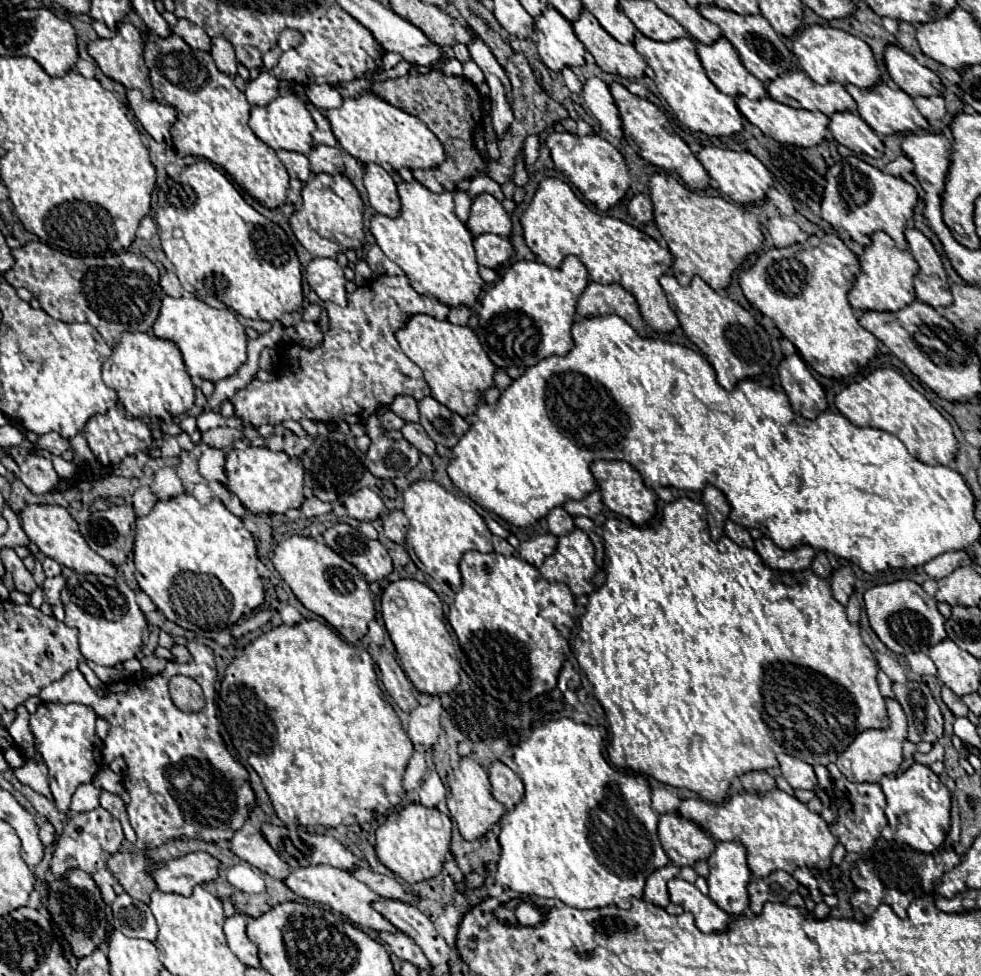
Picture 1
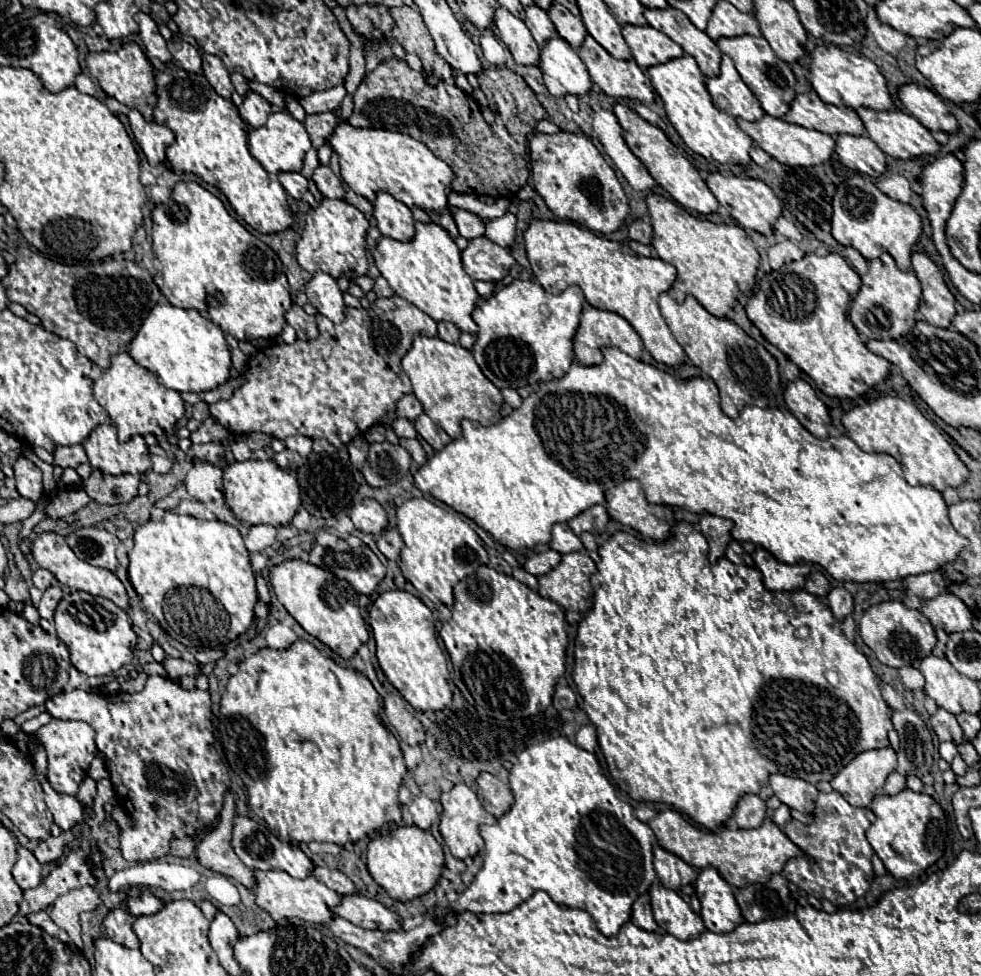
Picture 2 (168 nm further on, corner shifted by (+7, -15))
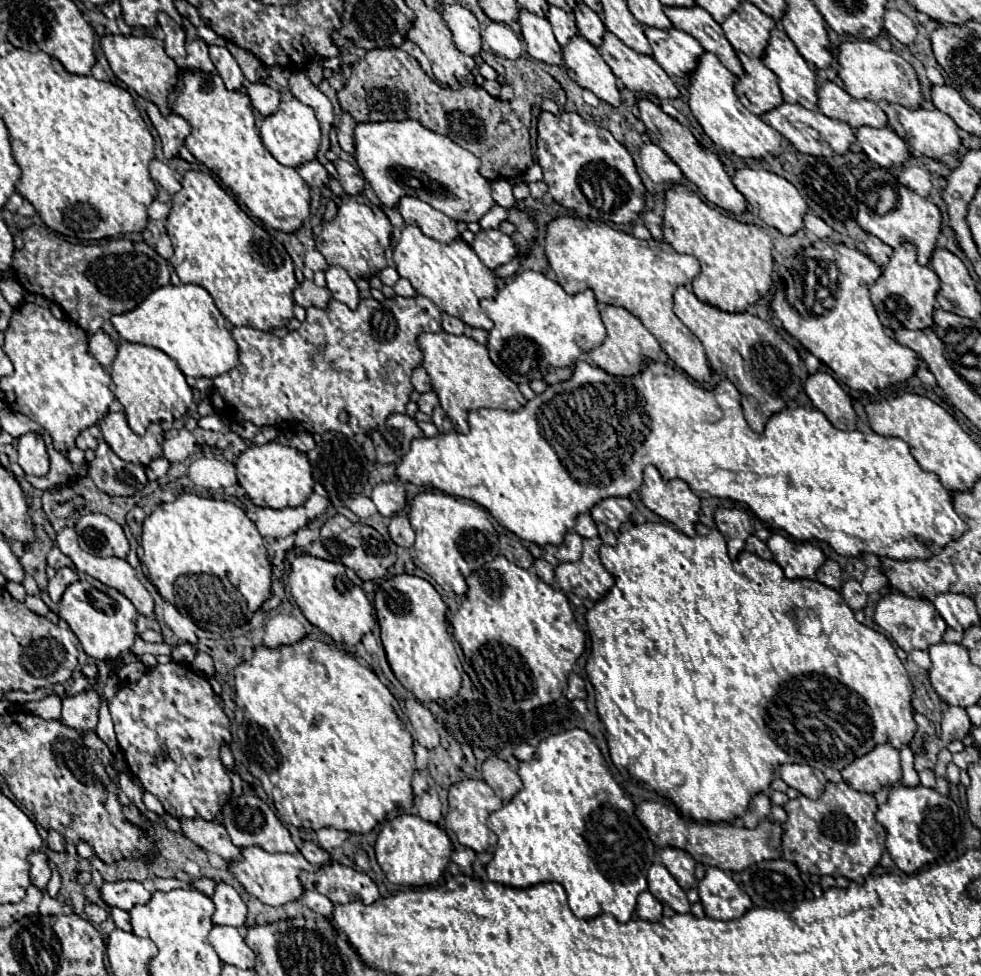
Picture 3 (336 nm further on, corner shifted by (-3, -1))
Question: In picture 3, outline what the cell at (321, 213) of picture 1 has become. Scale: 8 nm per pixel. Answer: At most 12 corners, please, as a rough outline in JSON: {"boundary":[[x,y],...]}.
{"boundary":[[342,195],[316,249],[352,279],[386,267],[392,223],[364,195]]}

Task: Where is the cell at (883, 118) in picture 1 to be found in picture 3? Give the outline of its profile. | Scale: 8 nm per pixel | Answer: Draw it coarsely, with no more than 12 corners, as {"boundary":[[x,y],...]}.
{"boundary":[[882,101],[888,125],[940,161],[960,149],[958,125],[938,109]]}

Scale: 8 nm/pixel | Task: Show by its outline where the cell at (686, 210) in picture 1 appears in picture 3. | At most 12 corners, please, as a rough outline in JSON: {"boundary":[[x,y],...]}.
{"boundary":[[682,183],[662,231],[694,255],[700,301],[740,313],[770,291],[770,237]]}

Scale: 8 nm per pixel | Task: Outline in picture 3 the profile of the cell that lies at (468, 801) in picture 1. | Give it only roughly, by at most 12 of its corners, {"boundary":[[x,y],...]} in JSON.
{"boundary":[[480,779],[450,787],[446,827],[476,853],[496,847],[486,827],[502,799]]}

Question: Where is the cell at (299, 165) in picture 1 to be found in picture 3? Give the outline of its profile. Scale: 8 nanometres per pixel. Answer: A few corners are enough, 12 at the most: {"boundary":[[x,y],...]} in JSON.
{"boundary":[[314,159],[298,167],[310,187],[328,185],[328,171]]}

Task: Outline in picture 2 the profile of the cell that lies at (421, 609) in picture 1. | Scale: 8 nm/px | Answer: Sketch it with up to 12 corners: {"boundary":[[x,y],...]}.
{"boundary":[[406,591],[370,607],[376,657],[416,711],[450,705],[432,611]]}

